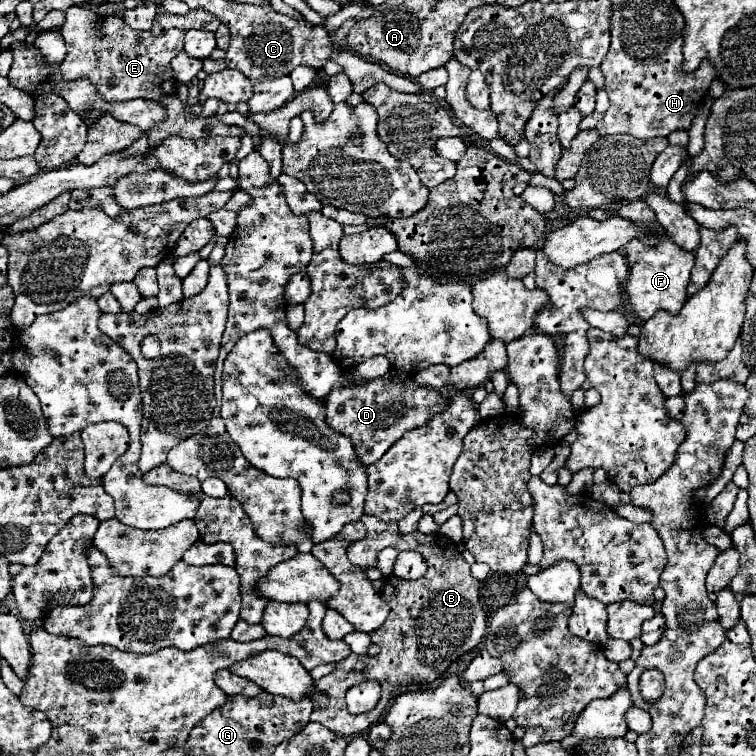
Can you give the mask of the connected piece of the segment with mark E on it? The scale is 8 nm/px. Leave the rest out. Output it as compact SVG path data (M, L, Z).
M72 6L66 10L66 22L60 28L68 54L64 62L60 64L60 70L64 78L76 80L82 76L88 76L96 86L100 96L104 96L108 102L122 102L130 98L144 98L144 100L156 100L168 110L168 116L162 124L150 128L146 132L150 148L160 146L170 136L180 138L204 138L204 136L240 136L238 126L222 124L214 118L198 118L198 120L186 120L182 102L176 92L176 78L172 74L170 60L182 52L184 46L184 30L168 30L166 36L154 36L152 32L140 32L130 28L120 16L102 16L102 24L98 28L100 16L90 6Z

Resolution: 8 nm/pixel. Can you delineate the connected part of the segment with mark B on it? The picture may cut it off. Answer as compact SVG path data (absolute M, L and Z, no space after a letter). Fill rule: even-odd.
M362 516L362 522L366 524L366 538L354 542L348 548L348 558L354 564L362 568L374 566L376 554L382 548L392 546L396 550L420 552L428 562L428 572L420 580L400 580L396 576L390 576L384 582L380 596L388 602L390 616L376 632L370 634L372 642L380 644L380 654L376 658L350 656L352 660L340 660L332 674L314 682L312 692L326 694L328 704L326 708L314 704L310 722L320 722L340 736L360 734L368 730L368 726L374 726L378 718L388 710L388 702L398 694L398 688L412 682L432 684L436 678L446 674L452 662L482 642L488 626L488 616L480 604L480 582L472 578L470 566L462 560L462 554L456 550L456 544L450 542L450 538L444 538L440 532L426 536L418 530L412 534L400 534L396 522L382 522L374 516ZM370 678L378 680L382 686L382 700L378 704L378 710L354 716L346 710L344 696L354 684Z

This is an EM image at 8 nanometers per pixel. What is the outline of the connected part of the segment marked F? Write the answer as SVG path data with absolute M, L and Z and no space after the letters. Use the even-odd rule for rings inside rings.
M668 236L660 238L656 248L644 246L644 242L636 240L626 246L626 260L630 266L630 276L626 280L626 294L636 316L646 322L658 310L666 310L670 314L678 314L686 302L686 286L690 280L690 270L694 266L694 254L680 250Z

